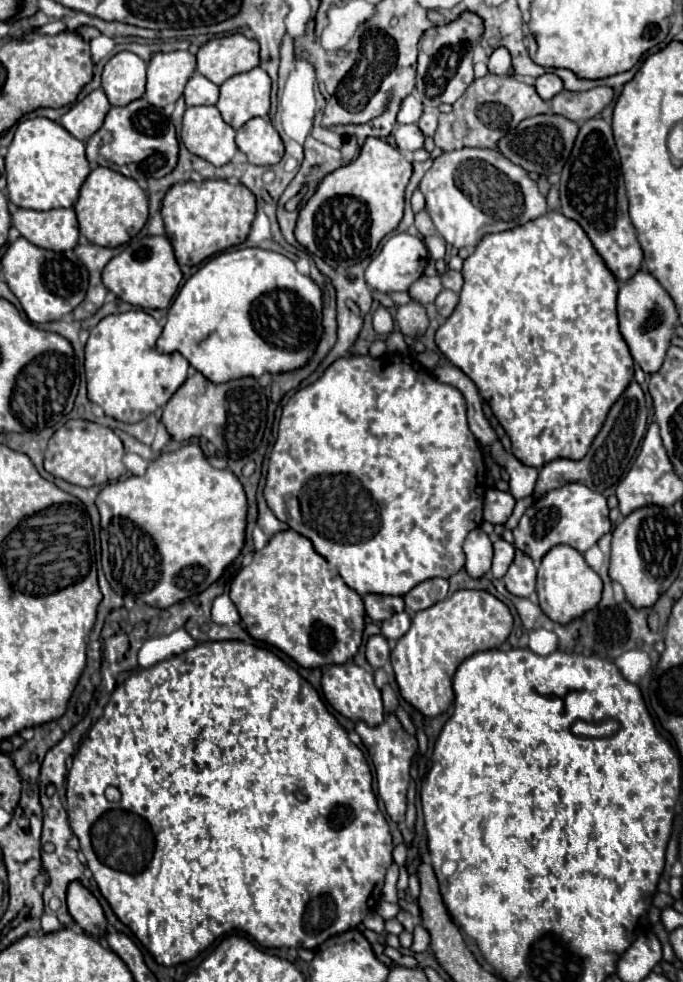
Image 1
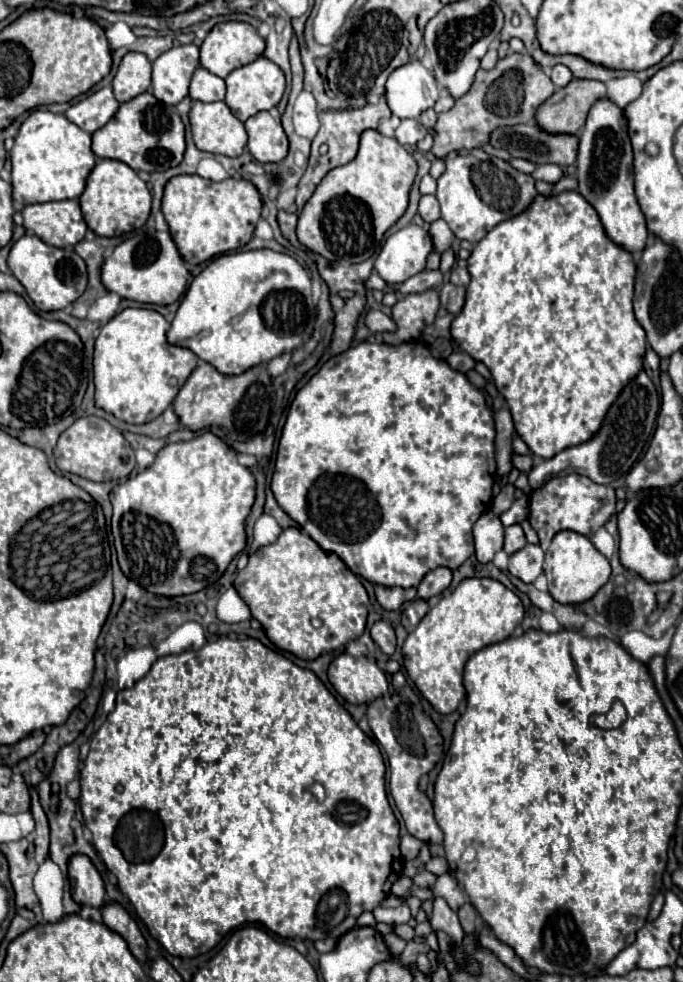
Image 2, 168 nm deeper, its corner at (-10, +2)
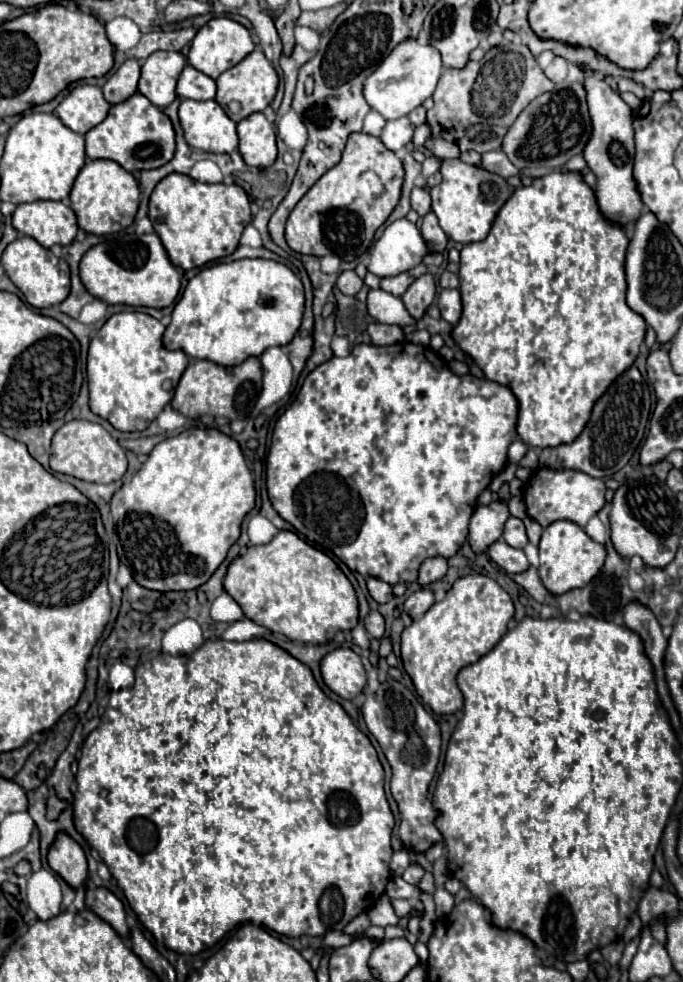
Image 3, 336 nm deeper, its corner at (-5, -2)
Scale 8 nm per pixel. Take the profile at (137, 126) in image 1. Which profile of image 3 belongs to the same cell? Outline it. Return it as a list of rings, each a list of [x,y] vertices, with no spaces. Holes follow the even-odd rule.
[[[134,94],[128,100],[114,104],[104,122],[92,128],[86,134],[86,156],[92,160],[114,160],[124,170],[154,170],[162,164],[168,164],[174,156],[176,142],[174,142],[174,128],[170,118],[154,106],[146,96]]]

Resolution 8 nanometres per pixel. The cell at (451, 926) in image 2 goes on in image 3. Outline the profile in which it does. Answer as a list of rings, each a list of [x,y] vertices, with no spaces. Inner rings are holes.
[[[424,872],[424,876],[422,876],[422,880],[416,884],[416,888],[420,890],[420,892],[424,892],[424,894],[434,894],[434,890],[436,890],[436,884],[434,884],[434,878],[432,878],[432,874],[430,872]]]

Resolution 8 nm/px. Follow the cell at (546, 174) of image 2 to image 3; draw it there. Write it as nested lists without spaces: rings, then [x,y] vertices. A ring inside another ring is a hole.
[[[496,150],[496,152],[486,152],[482,156],[482,168],[494,172],[494,174],[500,174],[504,178],[510,178],[510,176],[520,176],[520,170],[508,160],[508,156],[502,152],[502,150]]]

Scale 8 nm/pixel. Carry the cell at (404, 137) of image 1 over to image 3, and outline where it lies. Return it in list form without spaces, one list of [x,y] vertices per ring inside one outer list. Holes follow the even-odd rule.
[[[404,116],[404,118],[396,118],[396,120],[388,120],[382,134],[380,134],[380,140],[384,142],[384,146],[392,152],[398,152],[400,148],[404,148],[410,140],[412,140],[412,132],[414,132],[414,126],[412,122]]]

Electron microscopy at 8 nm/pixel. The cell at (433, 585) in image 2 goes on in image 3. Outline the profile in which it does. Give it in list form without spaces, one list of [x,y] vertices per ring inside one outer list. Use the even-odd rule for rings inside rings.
[[[428,558],[422,566],[420,566],[420,576],[418,576],[418,584],[420,586],[428,586],[432,582],[438,582],[444,578],[448,566],[444,558]]]

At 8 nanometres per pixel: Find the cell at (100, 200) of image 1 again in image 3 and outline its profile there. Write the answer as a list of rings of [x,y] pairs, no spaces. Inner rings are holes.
[[[112,160],[86,162],[70,192],[70,206],[78,218],[78,226],[88,234],[96,236],[116,234],[132,226],[134,216],[138,212],[138,204],[140,204],[140,188],[136,178]]]

